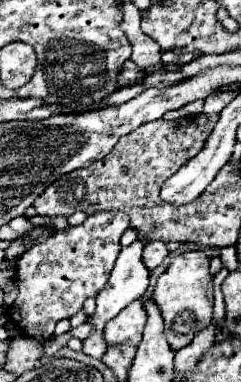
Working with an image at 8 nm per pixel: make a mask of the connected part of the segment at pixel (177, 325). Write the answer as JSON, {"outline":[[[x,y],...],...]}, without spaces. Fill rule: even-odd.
{"outline":[[[190,250],[190,252],[182,252],[178,254],[172,264],[168,266],[168,270],[164,274],[158,276],[158,284],[152,296],[158,304],[158,308],[162,308],[162,316],[164,316],[164,334],[170,340],[170,346],[176,350],[184,348],[186,344],[192,342],[192,338],[210,326],[212,322],[212,304],[214,304],[214,296],[212,296],[212,274],[210,274],[210,258],[206,256],[204,250]]]}

